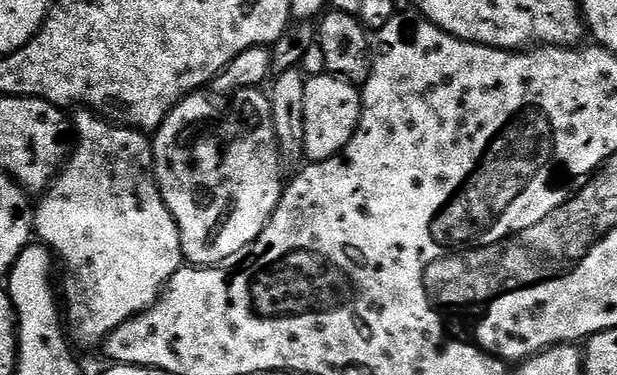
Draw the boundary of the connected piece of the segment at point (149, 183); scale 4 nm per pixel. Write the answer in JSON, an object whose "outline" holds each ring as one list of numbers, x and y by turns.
{"outline":[[87,108,77,109,75,114,74,149,52,185,43,191,40,206,38,202,35,207,34,234,52,251,59,269,64,269,62,310,66,315,67,337,77,347,99,347,114,328,153,306,170,276,180,270,184,253,178,224,170,216,170,208,166,208,156,182,149,135,109,122]]}

